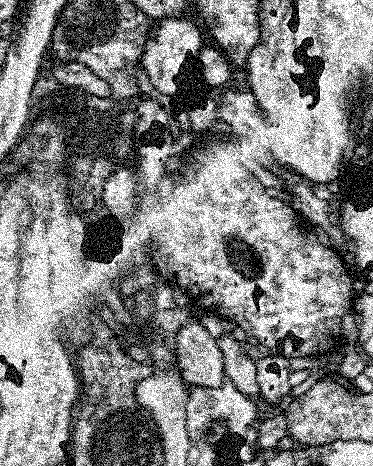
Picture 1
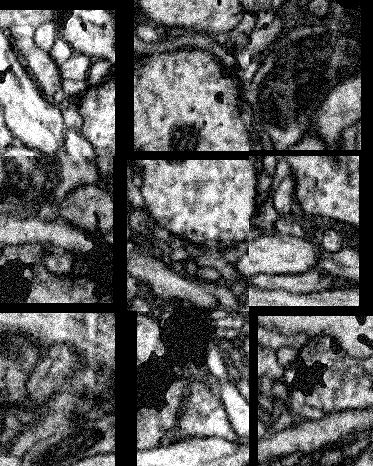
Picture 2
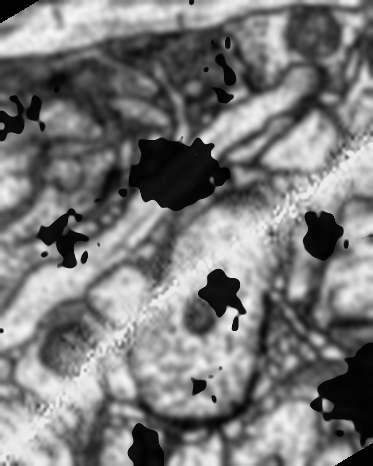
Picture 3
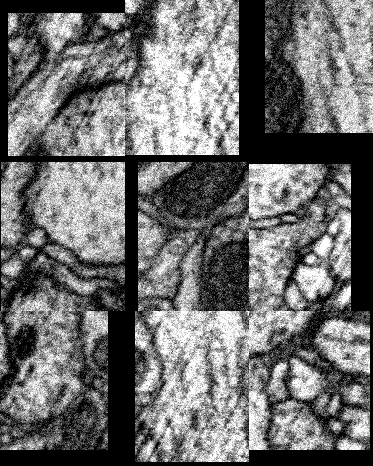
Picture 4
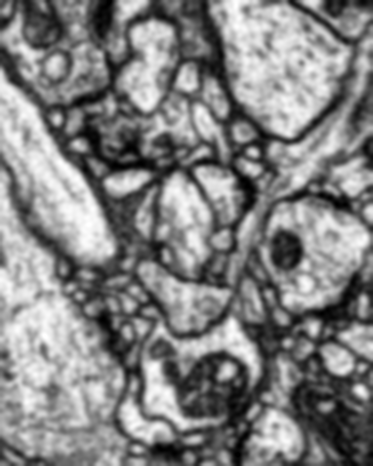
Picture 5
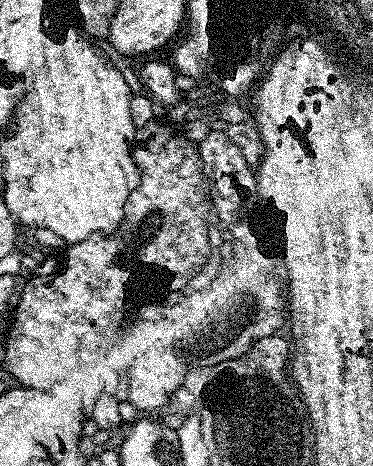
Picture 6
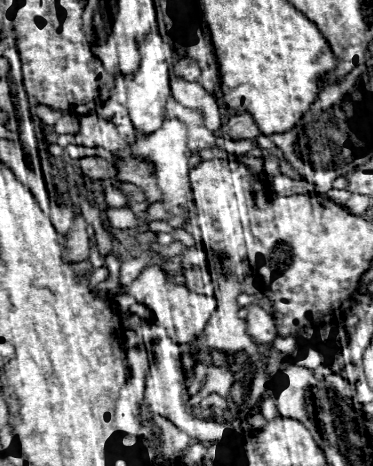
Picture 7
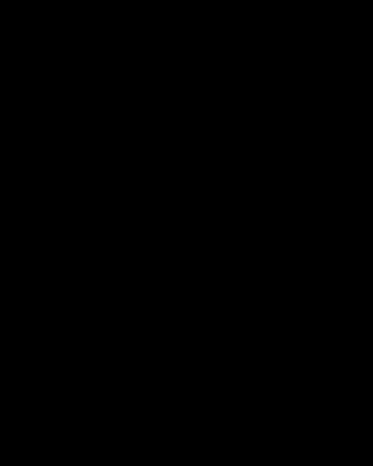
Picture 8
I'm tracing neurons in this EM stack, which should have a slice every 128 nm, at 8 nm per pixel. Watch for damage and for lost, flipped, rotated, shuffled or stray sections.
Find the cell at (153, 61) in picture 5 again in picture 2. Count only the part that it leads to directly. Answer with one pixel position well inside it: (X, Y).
(314, 280)

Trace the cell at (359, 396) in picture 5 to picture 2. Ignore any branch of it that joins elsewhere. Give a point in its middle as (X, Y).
(45, 34)

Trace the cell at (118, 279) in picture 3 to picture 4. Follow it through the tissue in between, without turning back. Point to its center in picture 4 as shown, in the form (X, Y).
(144, 237)

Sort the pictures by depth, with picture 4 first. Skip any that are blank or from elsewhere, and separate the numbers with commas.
4, 6, 1, 3, 2, 7, 5

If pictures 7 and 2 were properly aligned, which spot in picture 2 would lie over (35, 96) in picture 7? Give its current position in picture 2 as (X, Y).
(311, 405)

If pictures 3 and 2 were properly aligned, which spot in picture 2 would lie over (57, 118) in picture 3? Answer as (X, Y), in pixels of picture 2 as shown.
(96, 389)

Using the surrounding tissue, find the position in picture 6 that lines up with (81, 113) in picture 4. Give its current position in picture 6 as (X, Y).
(58, 115)

